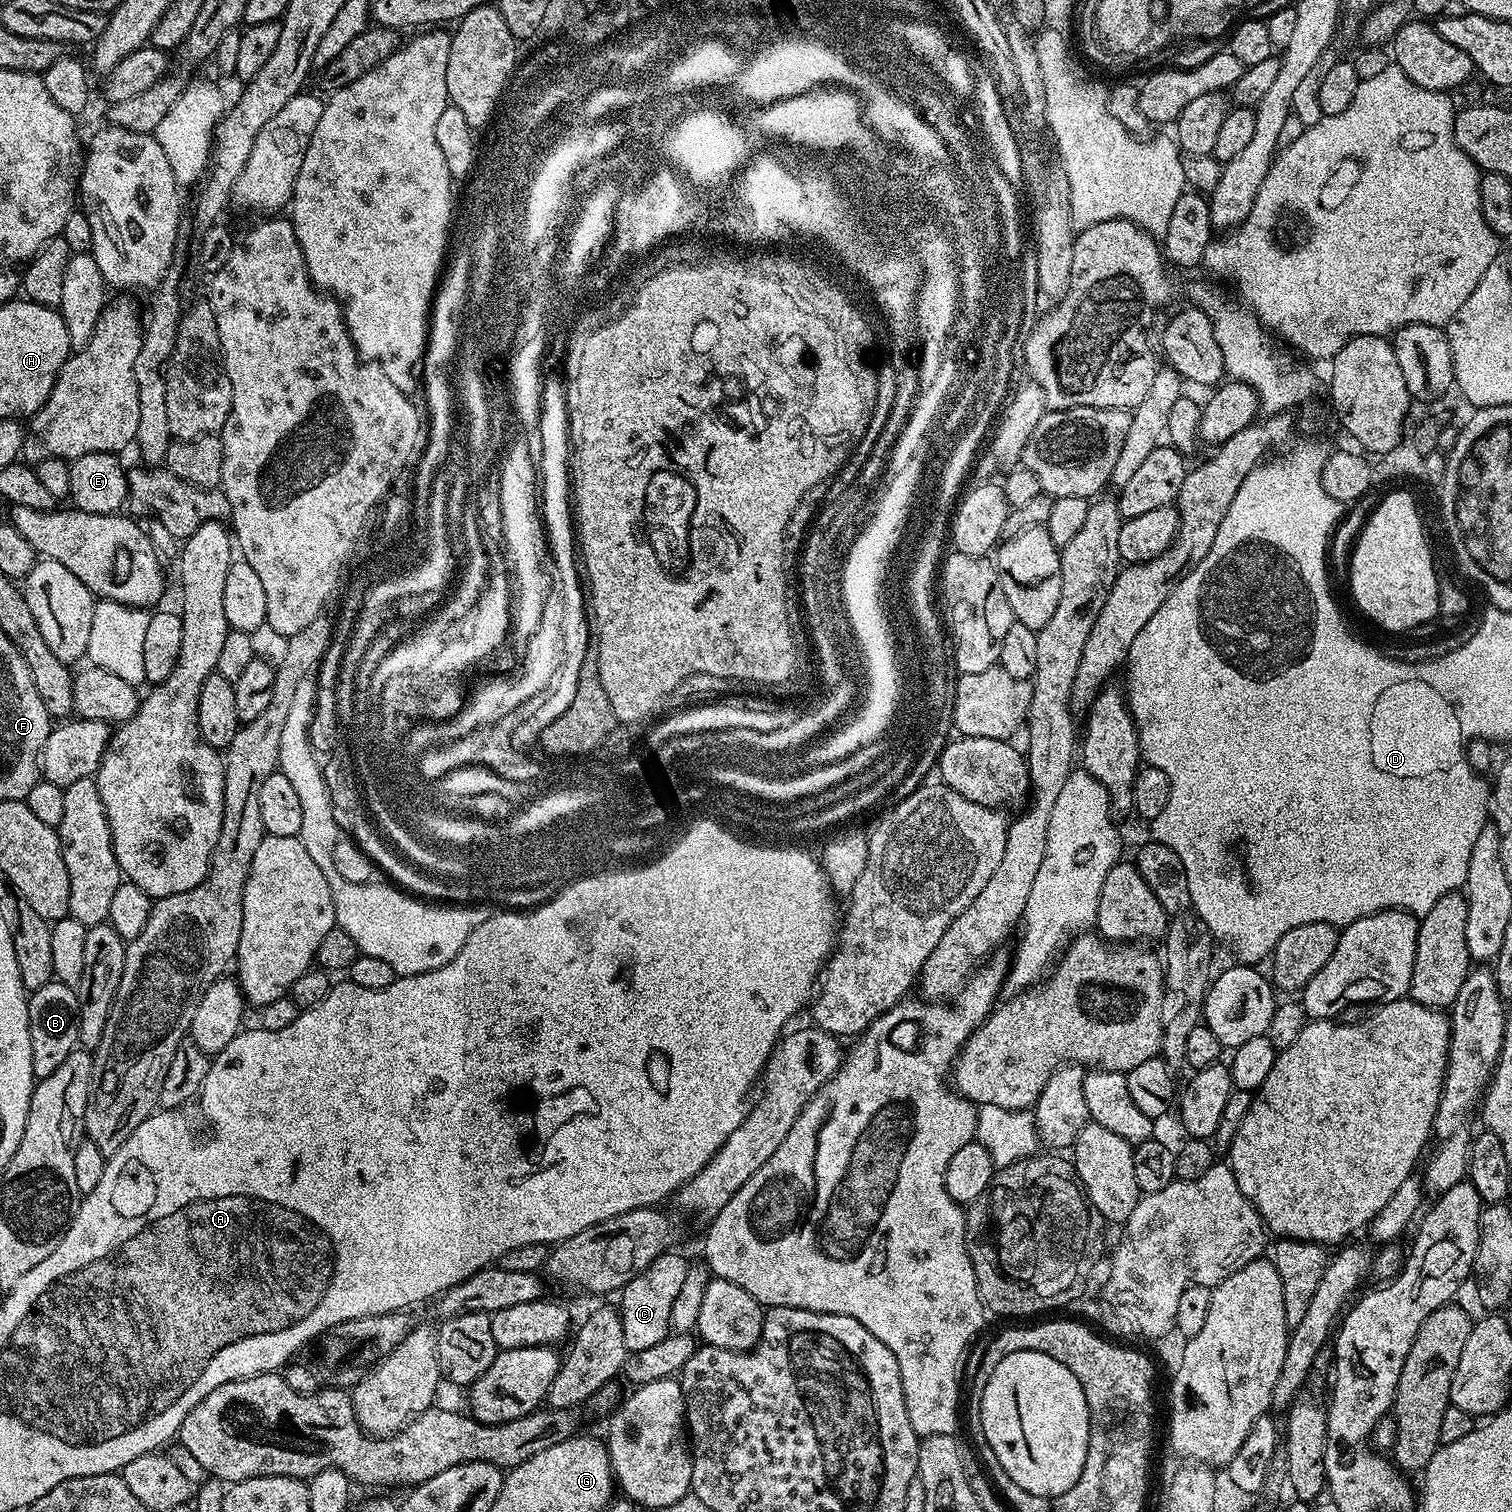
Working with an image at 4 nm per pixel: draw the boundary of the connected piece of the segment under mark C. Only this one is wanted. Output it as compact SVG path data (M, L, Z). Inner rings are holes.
M669 1250L654 1258L646 1270L642 1270L618 1293L618 1311L621 1316L623 1337L629 1353L650 1350L650 1346L658 1346L672 1332L670 1310L674 1310L674 1298L682 1291L682 1282L686 1282L686 1274L690 1261L679 1256L676 1250Z

